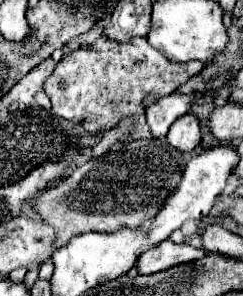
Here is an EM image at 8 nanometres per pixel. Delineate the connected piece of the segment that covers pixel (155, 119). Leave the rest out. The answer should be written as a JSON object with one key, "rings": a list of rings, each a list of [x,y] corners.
{"rings":[[[197,91],[185,95],[185,93],[171,93],[171,95],[165,95],[161,99],[157,99],[153,105],[147,107],[147,123],[151,127],[151,133],[153,137],[165,137],[171,123],[189,113],[193,101],[197,99]]]}

